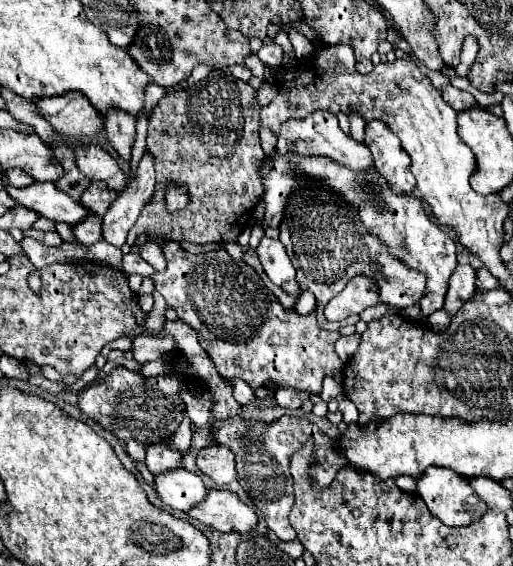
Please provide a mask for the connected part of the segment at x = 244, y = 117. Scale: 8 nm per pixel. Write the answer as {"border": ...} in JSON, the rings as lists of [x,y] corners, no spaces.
{"border":[[[212,70],[210,76],[200,84],[176,88],[174,94],[164,96],[152,110],[146,138],[146,152],[154,156],[154,170],[156,170],[154,190],[164,192],[168,188],[168,182],[172,182],[188,190],[190,202],[184,210],[178,210],[176,214],[166,214],[164,198],[154,198],[132,226],[128,244],[132,246],[136,236],[142,232],[158,236],[162,240],[176,240],[190,244],[236,242],[238,234],[246,228],[254,212],[254,206],[260,200],[260,190],[264,190],[264,184],[260,182],[260,166],[264,162],[264,152],[260,146],[258,122],[260,122],[260,108],[256,104],[256,94],[244,94],[242,80],[236,80],[228,74],[220,74],[216,70]]]}

